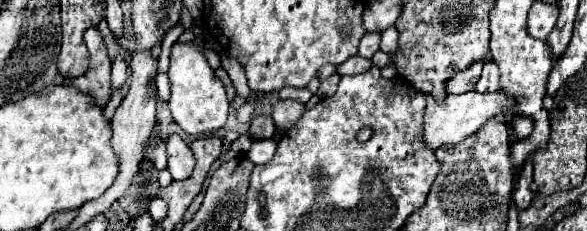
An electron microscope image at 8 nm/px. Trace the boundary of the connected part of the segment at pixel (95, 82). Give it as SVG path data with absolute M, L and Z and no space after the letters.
M96 27L85 31L84 42L90 55L88 70L80 77L68 79L69 83L66 85L72 85L83 93L92 95L100 107L106 107L111 95L112 69L106 45Z

